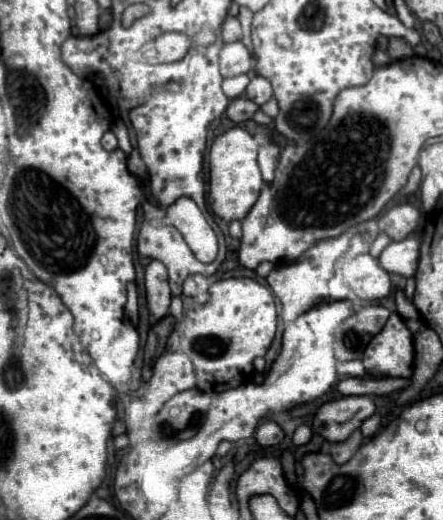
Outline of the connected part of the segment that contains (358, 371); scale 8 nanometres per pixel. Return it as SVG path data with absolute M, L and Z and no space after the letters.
M349 360L349 362L339 362L339 376L365 376L365 368L361 364L361 360Z

